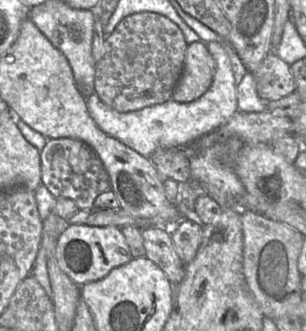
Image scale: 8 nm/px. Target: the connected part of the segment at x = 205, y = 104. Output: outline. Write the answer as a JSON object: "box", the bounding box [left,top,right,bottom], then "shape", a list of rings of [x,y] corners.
{"box":[86,47,237,158],"shape":[[[211,47],[215,73],[209,89],[190,103],[169,101],[141,110],[120,113],[104,104],[96,93],[86,98],[87,110],[97,127],[145,158],[159,149],[187,148],[223,125],[237,110],[237,87],[230,59],[223,47]]]}

